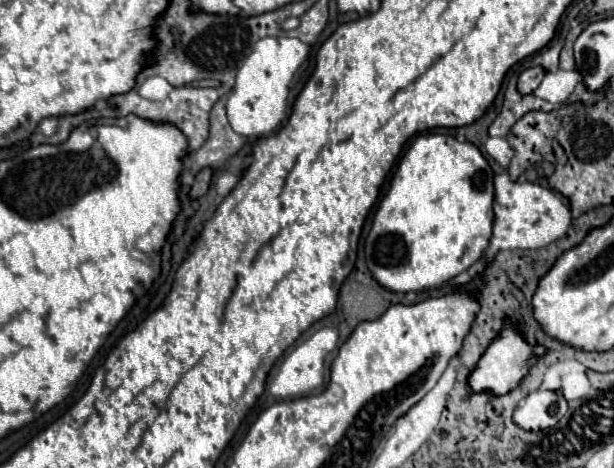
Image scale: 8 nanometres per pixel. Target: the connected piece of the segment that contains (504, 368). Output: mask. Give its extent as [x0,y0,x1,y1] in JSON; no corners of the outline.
[468,332,530,396]

